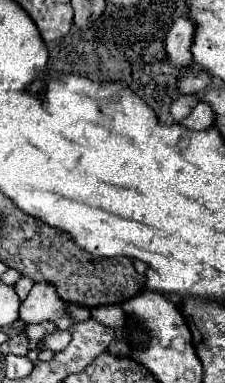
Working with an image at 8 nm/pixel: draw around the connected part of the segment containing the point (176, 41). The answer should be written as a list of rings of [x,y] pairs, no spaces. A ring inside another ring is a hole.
[[[179,17],[171,25],[165,41],[167,57],[173,65],[189,65],[191,63],[191,41],[195,37],[195,23],[189,17]]]

